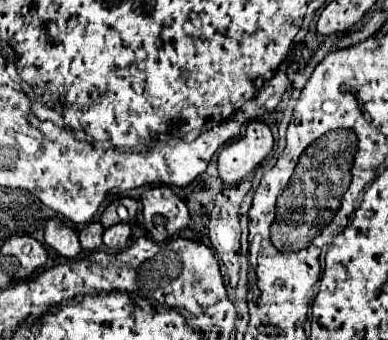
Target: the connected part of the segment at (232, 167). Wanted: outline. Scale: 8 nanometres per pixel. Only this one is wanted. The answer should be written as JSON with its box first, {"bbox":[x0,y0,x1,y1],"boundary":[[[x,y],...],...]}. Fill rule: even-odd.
{"bbox":[219,121,273,183],"boundary":[[[251,121],[245,135],[229,143],[219,153],[219,175],[225,183],[241,181],[249,171],[253,171],[273,149],[273,135],[265,121]]]}

